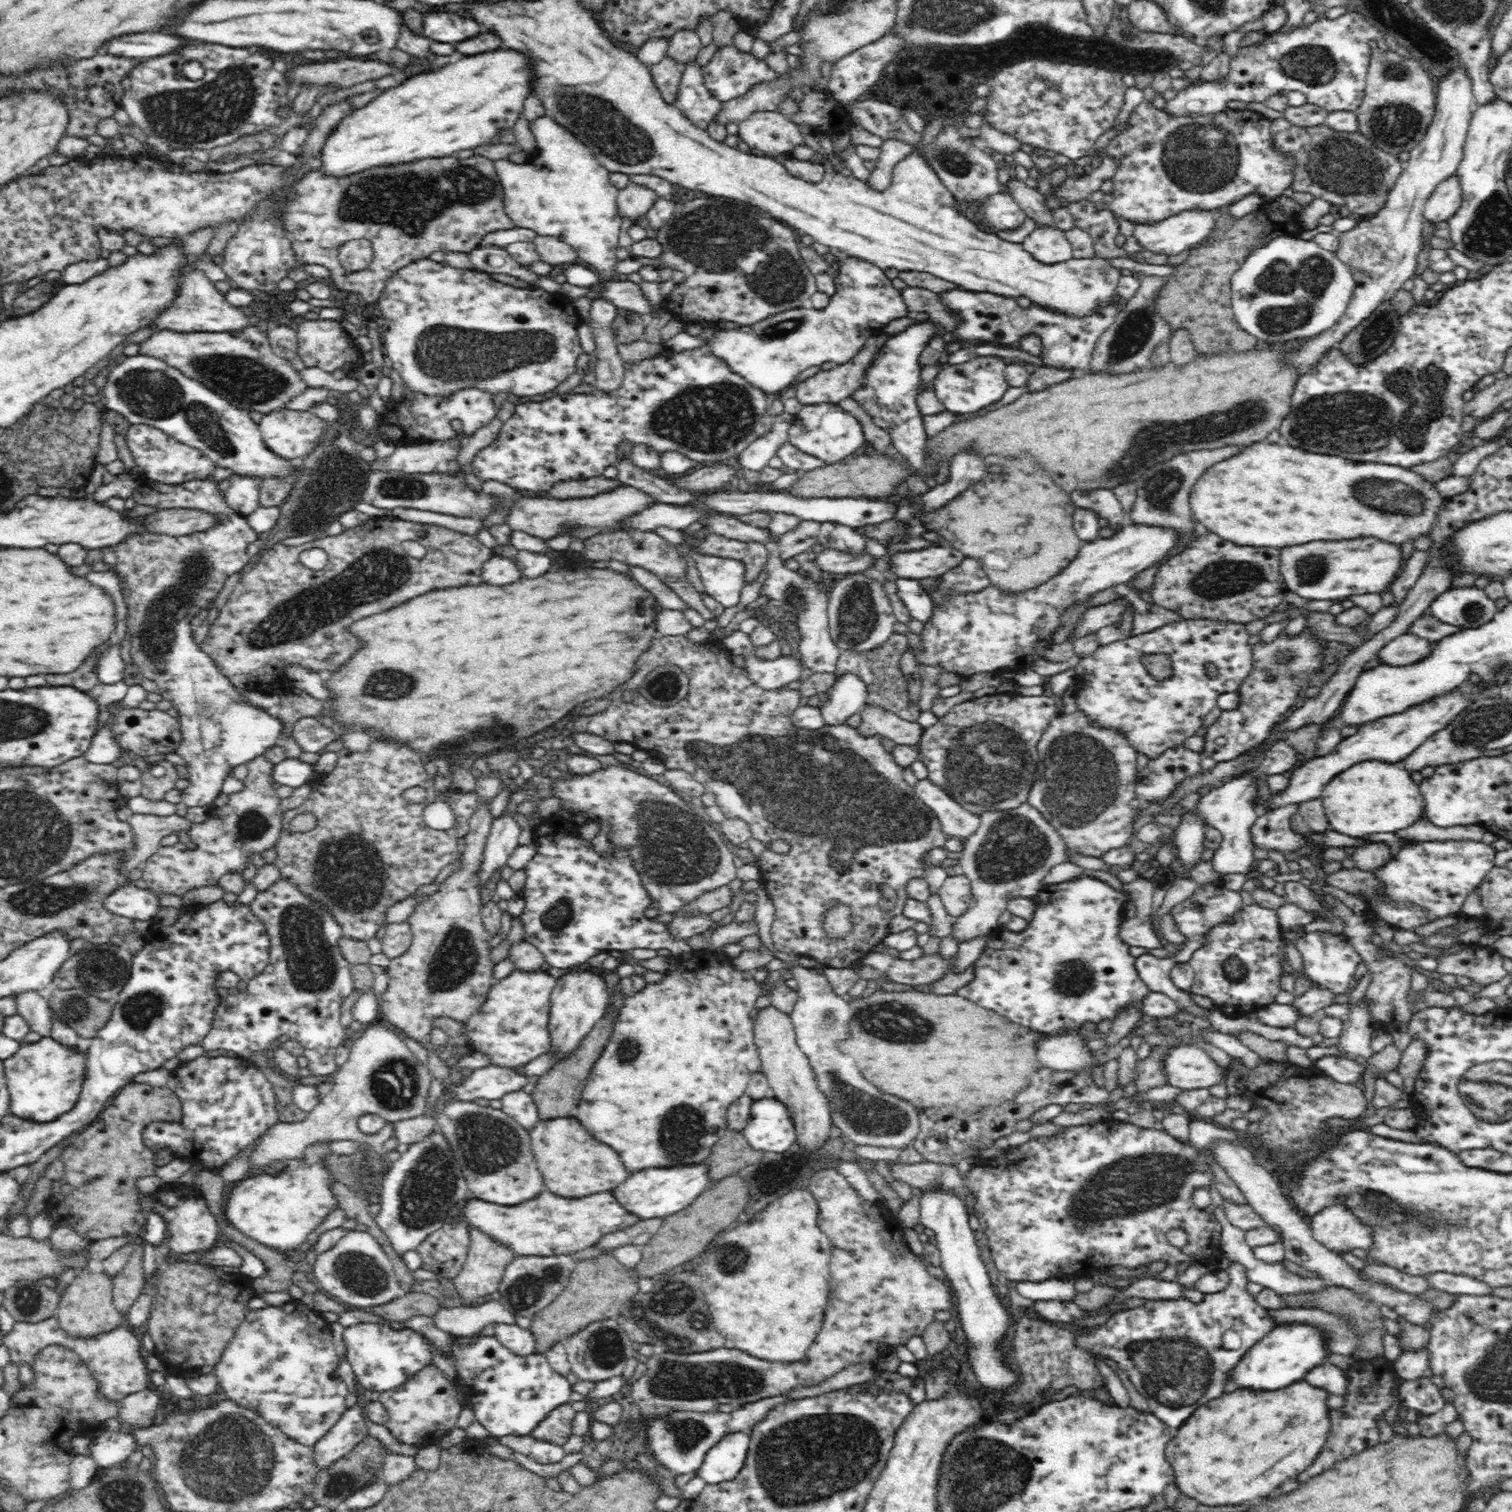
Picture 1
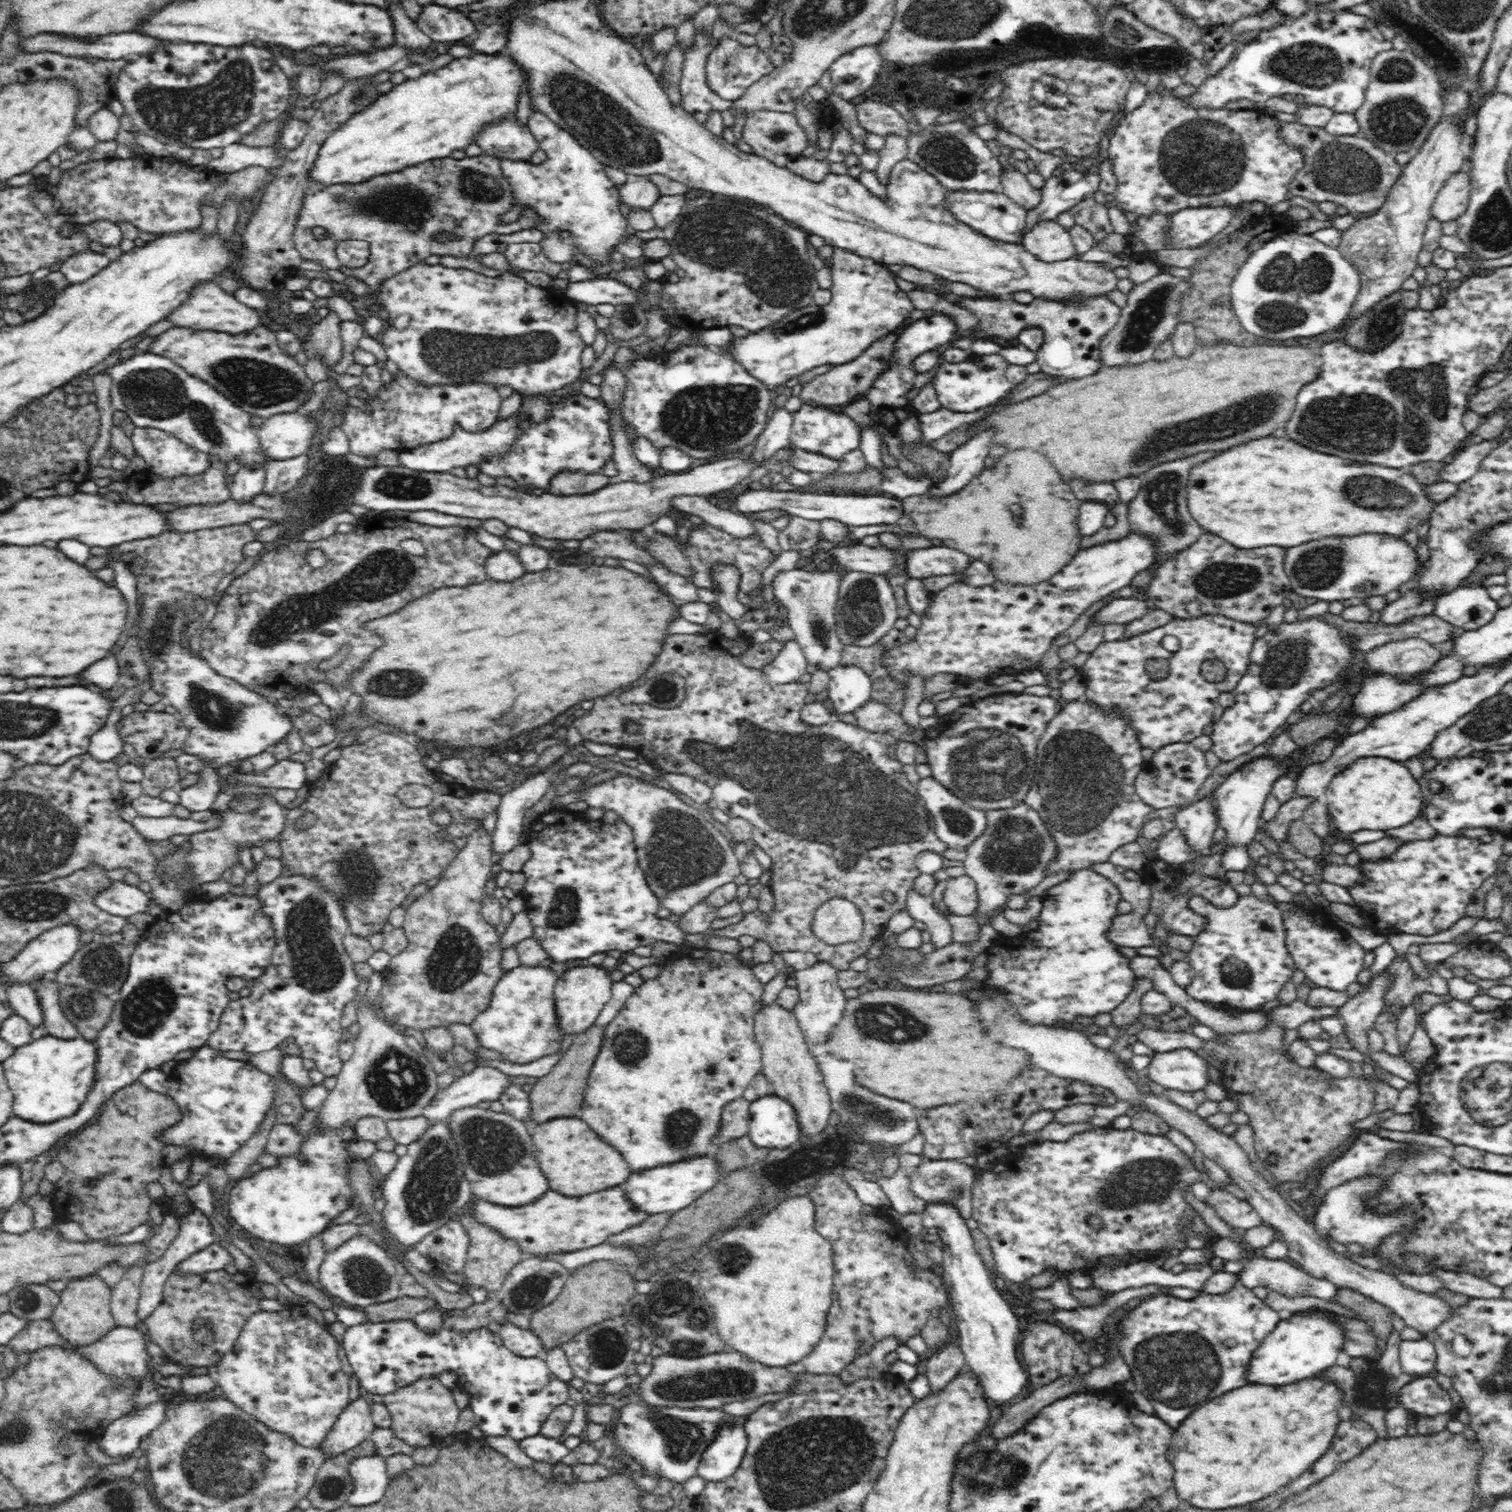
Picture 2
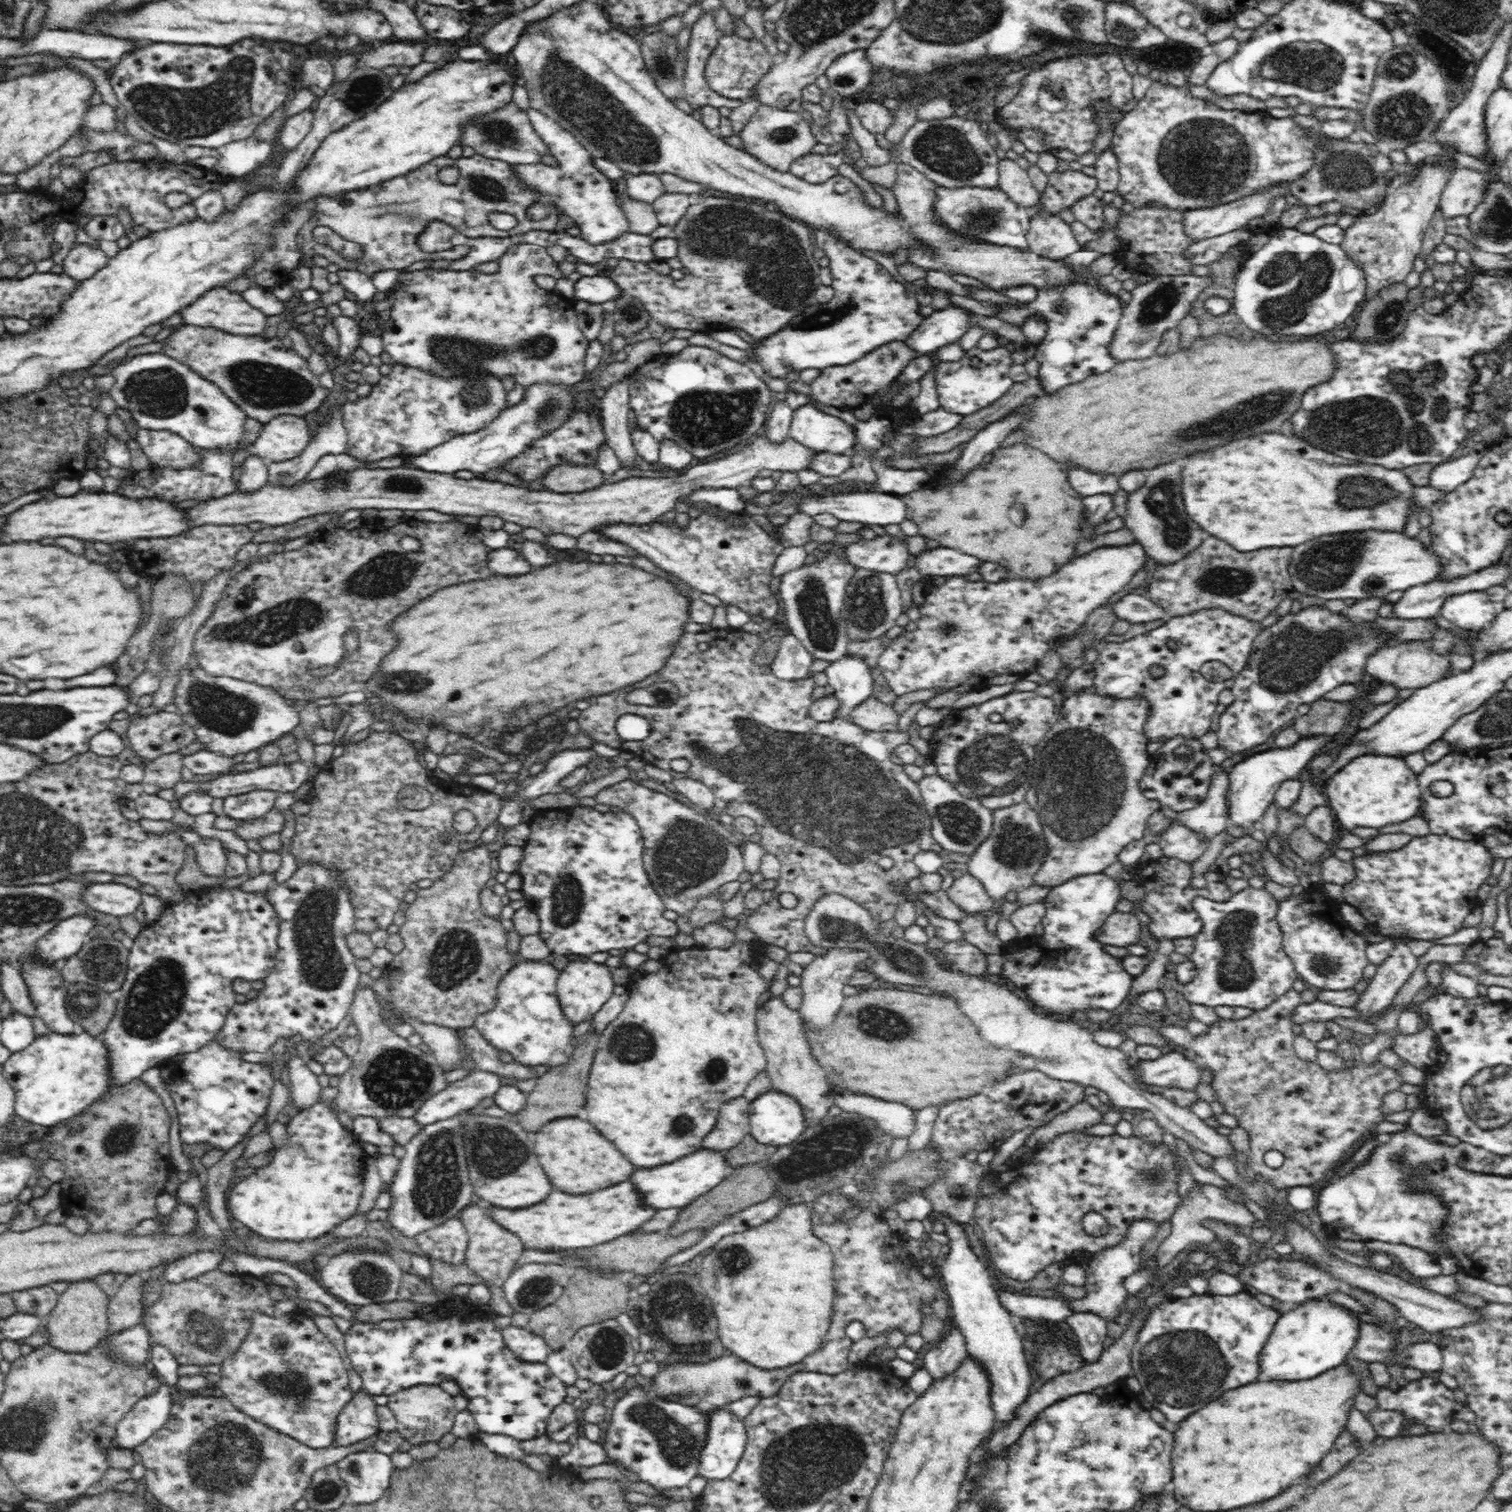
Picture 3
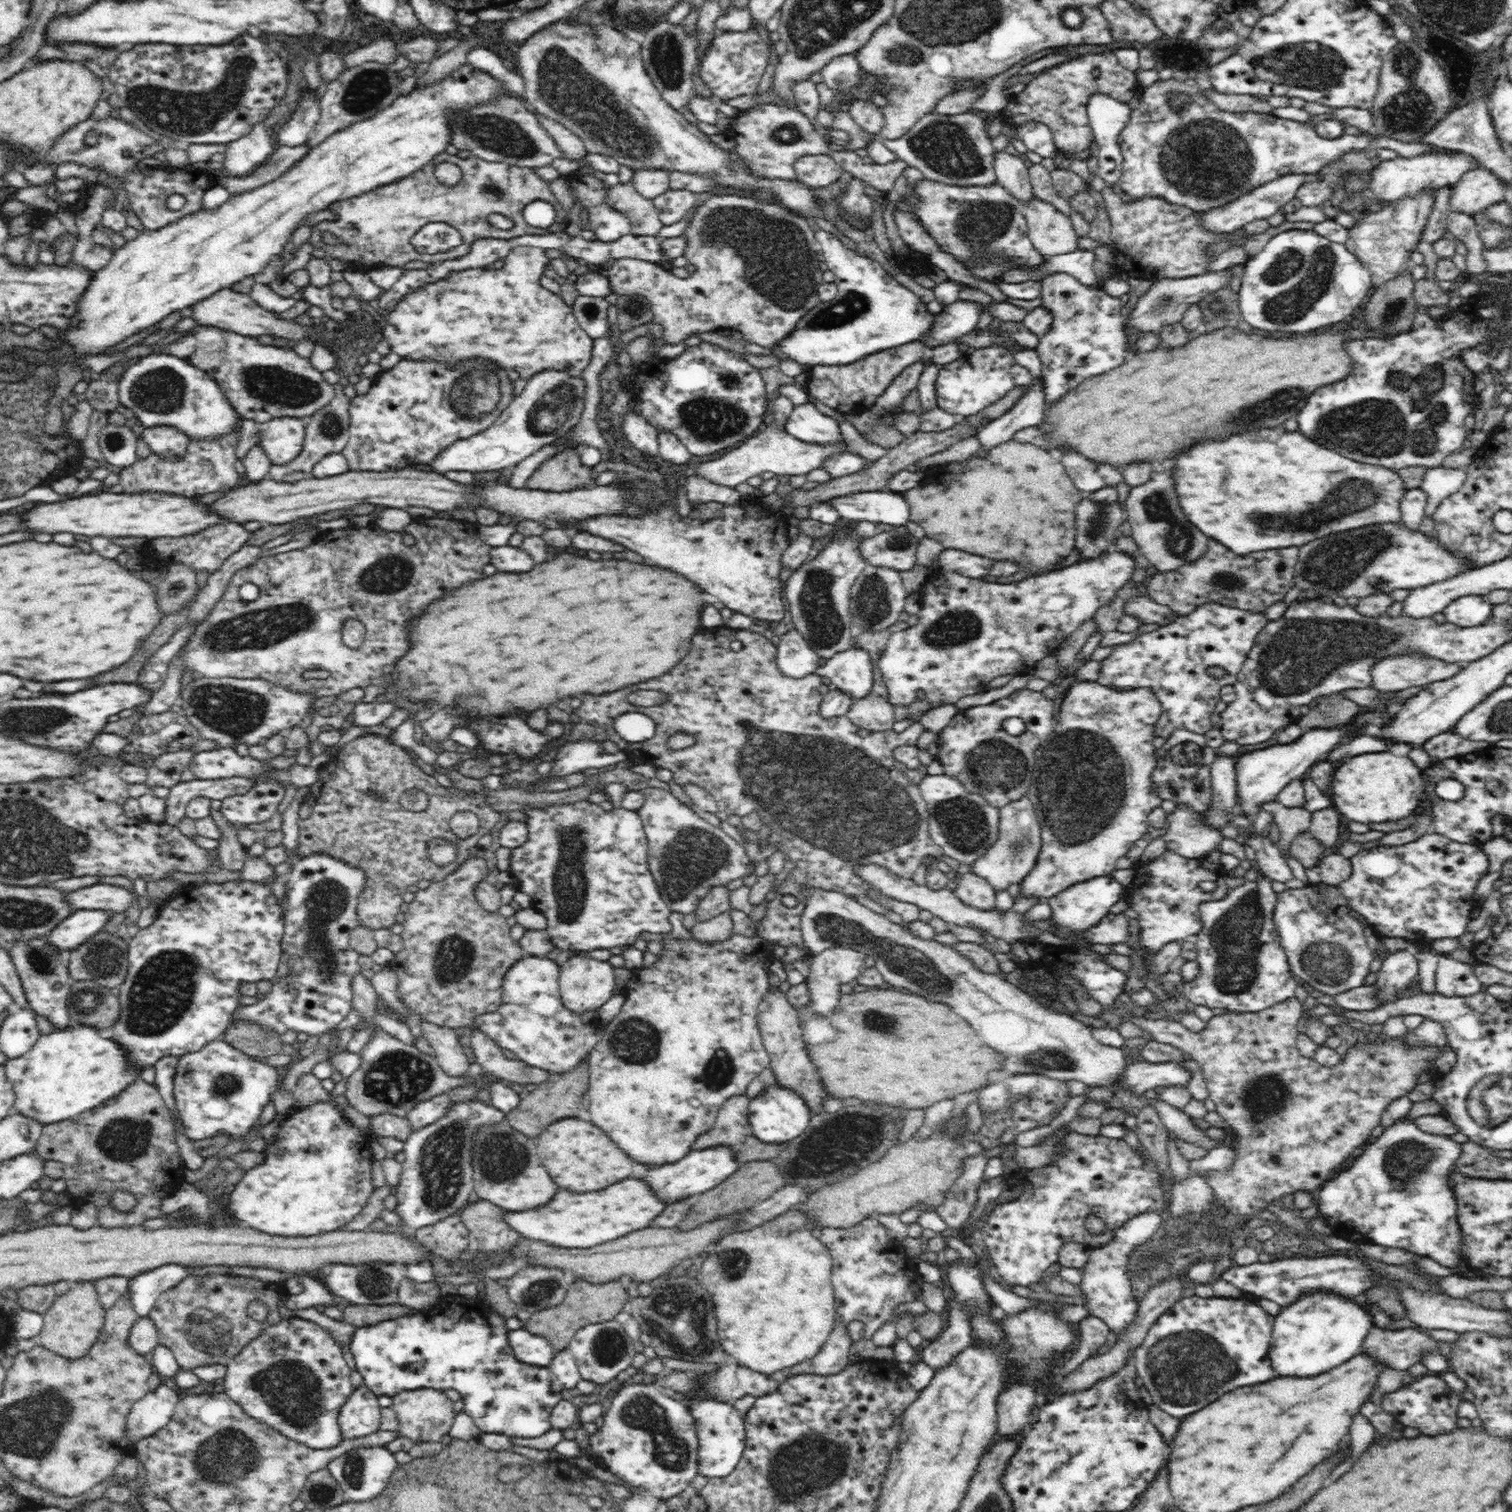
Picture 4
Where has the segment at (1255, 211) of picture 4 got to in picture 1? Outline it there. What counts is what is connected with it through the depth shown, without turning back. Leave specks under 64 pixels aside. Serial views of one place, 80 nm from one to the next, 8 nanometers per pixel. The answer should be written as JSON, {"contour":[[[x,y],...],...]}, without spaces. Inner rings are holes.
{"contour":[[[1222,209],[1189,210],[1160,220],[1158,224],[1134,224],[1133,236],[1142,250],[1166,256],[1184,255],[1212,232],[1218,211],[1221,213]]]}

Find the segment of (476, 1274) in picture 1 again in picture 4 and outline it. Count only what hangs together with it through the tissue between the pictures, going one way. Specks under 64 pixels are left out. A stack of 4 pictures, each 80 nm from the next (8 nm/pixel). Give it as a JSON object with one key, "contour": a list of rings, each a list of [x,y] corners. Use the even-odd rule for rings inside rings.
{"contour":[[[480,1200],[466,1204],[458,1214],[469,1231],[468,1252],[486,1255],[491,1252],[506,1252],[519,1241],[520,1234],[502,1222],[504,1210],[491,1202]]]}

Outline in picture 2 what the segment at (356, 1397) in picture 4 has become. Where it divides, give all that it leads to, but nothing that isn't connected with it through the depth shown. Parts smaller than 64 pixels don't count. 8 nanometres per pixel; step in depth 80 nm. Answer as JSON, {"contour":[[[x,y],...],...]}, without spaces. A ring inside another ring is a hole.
{"contour":[[[359,1397],[351,1402],[339,1415],[334,1423],[333,1430],[319,1450],[333,1458],[359,1446],[362,1442],[371,1439],[376,1425],[372,1420],[370,1404]]]}

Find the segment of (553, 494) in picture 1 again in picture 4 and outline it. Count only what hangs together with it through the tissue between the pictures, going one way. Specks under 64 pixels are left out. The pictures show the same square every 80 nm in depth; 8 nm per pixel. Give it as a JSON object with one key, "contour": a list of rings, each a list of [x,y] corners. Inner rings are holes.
{"contour":[[[566,449],[544,461],[530,476],[526,488],[562,493],[595,485],[598,473],[584,465],[578,453],[576,449]]]}

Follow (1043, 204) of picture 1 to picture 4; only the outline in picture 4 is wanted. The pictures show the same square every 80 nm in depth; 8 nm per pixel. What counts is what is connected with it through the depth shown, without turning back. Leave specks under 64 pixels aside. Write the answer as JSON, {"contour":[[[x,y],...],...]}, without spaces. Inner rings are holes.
{"contour":[[[1008,152],[995,153],[994,168],[997,183],[1005,187],[1018,201],[1026,204],[1036,198],[1032,190],[1029,168],[1024,165],[1022,159]]]}

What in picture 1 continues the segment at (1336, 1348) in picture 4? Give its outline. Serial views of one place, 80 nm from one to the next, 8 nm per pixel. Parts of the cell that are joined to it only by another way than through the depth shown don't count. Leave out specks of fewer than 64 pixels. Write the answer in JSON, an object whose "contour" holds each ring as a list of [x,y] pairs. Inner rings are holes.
{"contour":[[[1284,1323],[1275,1326],[1238,1362],[1237,1366],[1242,1364],[1242,1370],[1238,1370],[1238,1388],[1254,1386],[1254,1390],[1278,1390],[1290,1386],[1292,1382],[1303,1380],[1304,1374],[1314,1366],[1326,1362],[1327,1353],[1322,1329],[1316,1329],[1306,1323]]]}

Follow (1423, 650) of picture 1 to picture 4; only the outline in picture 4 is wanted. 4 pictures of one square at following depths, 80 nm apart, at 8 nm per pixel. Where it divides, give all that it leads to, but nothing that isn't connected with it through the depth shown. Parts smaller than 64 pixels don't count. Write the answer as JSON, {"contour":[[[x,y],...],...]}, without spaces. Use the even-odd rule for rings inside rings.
{"contour":[[[1420,652],[1390,654],[1370,666],[1372,687],[1379,692],[1398,692],[1411,686],[1424,687],[1446,680],[1466,668],[1468,662],[1444,662]]]}

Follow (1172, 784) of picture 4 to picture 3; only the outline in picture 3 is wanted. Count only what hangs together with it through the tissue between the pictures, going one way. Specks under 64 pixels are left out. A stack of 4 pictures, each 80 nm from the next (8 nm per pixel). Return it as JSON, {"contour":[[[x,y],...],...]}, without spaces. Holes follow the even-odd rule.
{"contour":[[[1176,737],[1167,740],[1153,754],[1152,763],[1146,773],[1142,774],[1140,786],[1142,794],[1152,801],[1158,801],[1160,807],[1168,807],[1176,812],[1186,811],[1202,802],[1211,785],[1214,772],[1215,767],[1198,738]]]}

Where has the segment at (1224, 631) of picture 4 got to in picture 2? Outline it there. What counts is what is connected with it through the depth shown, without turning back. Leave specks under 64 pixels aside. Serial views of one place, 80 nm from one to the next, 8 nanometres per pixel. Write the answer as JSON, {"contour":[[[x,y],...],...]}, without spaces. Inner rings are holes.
{"contour":[[[1202,616],[1200,618],[1177,619],[1165,626],[1146,631],[1130,638],[1115,641],[1102,641],[1080,668],[1078,674],[1085,682],[1085,695],[1097,707],[1119,708],[1128,717],[1137,733],[1142,748],[1149,748],[1154,754],[1163,746],[1174,743],[1190,743],[1188,736],[1204,735],[1204,728],[1212,722],[1212,712],[1216,708],[1217,698],[1222,693],[1232,693],[1243,674],[1249,669],[1251,650],[1256,638],[1256,628],[1252,623],[1237,622],[1224,616]],[[1167,634],[1176,636],[1179,649],[1169,652],[1162,645]],[[1146,658],[1166,658],[1169,662],[1169,674],[1162,682],[1152,682],[1144,676],[1142,668]]]}

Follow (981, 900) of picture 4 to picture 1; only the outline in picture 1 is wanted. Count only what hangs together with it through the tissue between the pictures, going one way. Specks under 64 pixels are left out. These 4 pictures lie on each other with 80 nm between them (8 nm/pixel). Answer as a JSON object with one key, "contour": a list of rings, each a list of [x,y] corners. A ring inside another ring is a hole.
{"contour":[[[964,875],[948,876],[937,894],[948,914],[960,916],[972,901],[970,879]]]}

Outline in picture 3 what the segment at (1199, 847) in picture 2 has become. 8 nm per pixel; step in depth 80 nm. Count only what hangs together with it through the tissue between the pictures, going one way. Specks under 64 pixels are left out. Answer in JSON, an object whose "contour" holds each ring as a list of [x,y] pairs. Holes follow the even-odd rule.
{"contour":[[[1222,765],[1214,767],[1213,780],[1200,804],[1180,812],[1168,807],[1160,807],[1165,817],[1180,821],[1187,829],[1206,837],[1208,842],[1216,834],[1222,832],[1226,826],[1229,826],[1228,805],[1226,805],[1228,774],[1220,771]]]}

